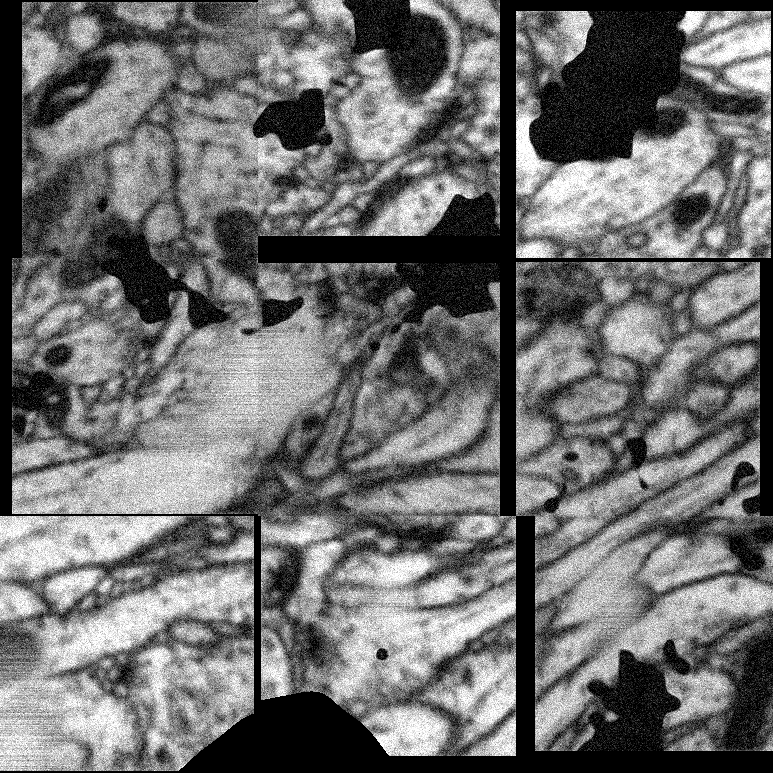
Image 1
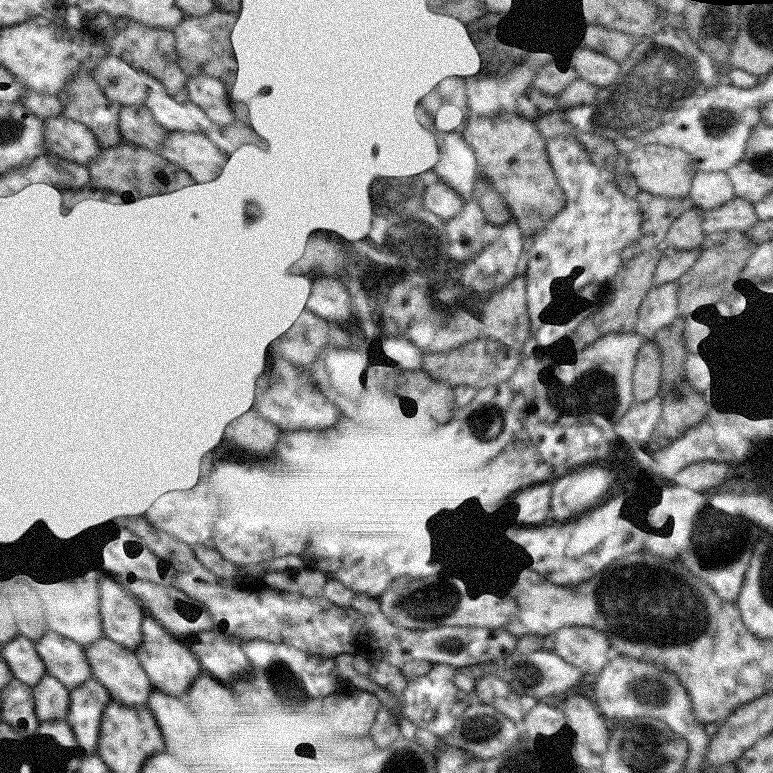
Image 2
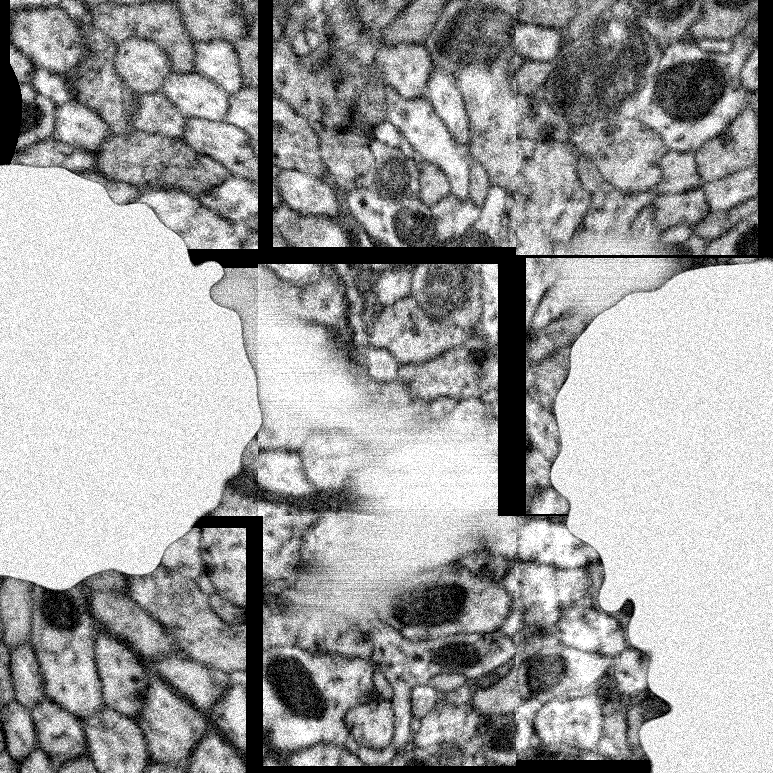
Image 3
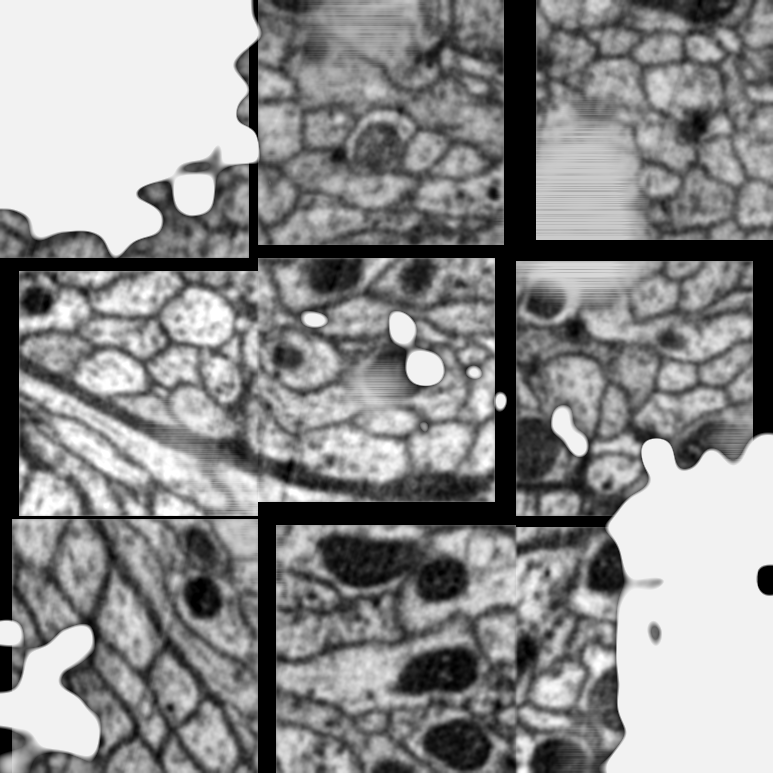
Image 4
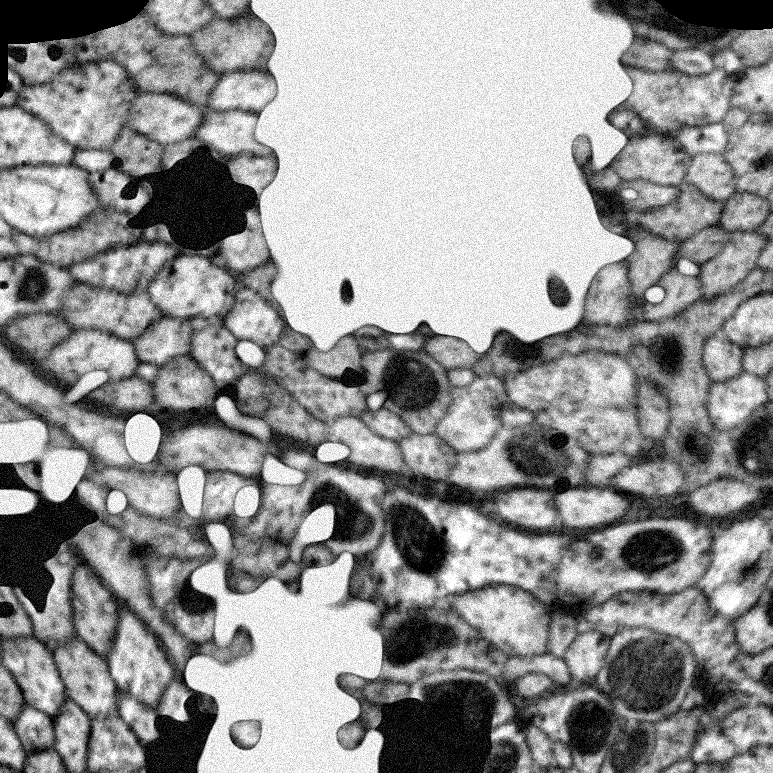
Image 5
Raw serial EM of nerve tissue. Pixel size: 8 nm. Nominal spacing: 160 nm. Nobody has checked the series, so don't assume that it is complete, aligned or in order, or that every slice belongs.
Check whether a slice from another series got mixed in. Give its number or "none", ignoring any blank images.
1

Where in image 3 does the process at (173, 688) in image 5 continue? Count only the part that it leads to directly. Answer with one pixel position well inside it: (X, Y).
(216, 765)

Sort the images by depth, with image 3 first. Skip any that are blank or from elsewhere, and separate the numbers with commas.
3, 2, 5, 4

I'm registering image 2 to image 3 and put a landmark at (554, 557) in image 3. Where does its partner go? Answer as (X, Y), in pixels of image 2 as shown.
(549, 562)

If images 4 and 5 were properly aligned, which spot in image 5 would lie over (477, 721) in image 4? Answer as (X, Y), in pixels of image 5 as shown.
(481, 685)

